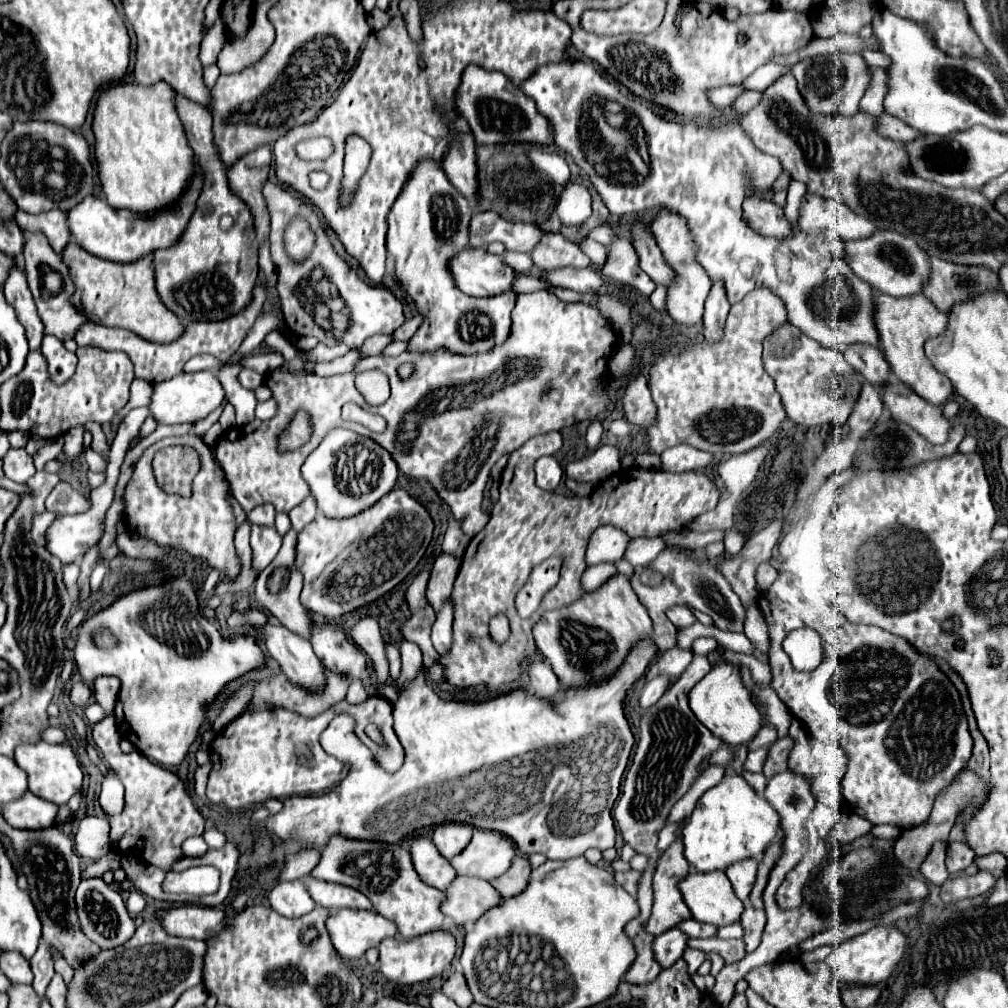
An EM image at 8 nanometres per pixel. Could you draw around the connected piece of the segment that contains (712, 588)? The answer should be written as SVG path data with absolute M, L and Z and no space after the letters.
M665 547L649 567L659 571L659 573L663 573L665 583L661 587L641 585L637 569L635 569L633 577L631 577L631 587L635 589L635 593L639 595L641 603L649 611L649 617L653 621L653 637L655 637L655 643L657 643L657 647L661 651L667 651L667 649L675 647L677 629L673 629L673 625L665 617L665 611L669 607L673 607L673 605L683 605L683 607L707 613L709 617L713 617L717 629L743 631L743 615L745 615L743 605L741 605L739 597L733 593L729 581L723 577L723 573L717 569L717 565L711 563L703 555L703 551L701 551L699 557L693 557L689 553L683 553L683 549L679 549L679 547Z

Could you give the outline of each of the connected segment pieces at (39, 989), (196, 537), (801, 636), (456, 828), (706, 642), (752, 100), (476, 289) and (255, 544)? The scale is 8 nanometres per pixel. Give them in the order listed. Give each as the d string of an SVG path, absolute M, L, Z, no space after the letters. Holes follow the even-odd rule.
M41 943L39 951L33 955L33 959L29 963L31 963L31 971L33 971L31 987L35 989L37 995L45 995L45 989L51 981L51 975L55 975L53 961L51 961L51 945Z
M181 435L181 437L161 439L155 445L151 445L149 449L145 449L145 453L141 455L139 463L135 465L135 473L125 489L123 515L125 515L127 529L131 529L131 531L139 529L139 533L143 537L153 539L159 545L171 545L175 549L185 549L193 557L207 559L207 563L213 569L227 573L229 577L235 577L239 571L239 559L237 559L235 547L233 547L235 523L233 523L231 507L225 501L225 491L227 491L225 475L215 471L215 465L211 459L211 449L203 443L201 437ZM175 445L189 445L189 447L195 447L195 451L199 453L201 467L192 481L193 497L191 499L185 499L179 493L165 493L153 475L153 465L151 465L153 455L159 449L175 447Z
M800 628L790 632L782 646L797 671L811 671L821 663L821 637L813 629Z
M443 823L437 825L431 839L435 843L435 847L439 849L439 853L447 859L451 859L453 855L457 855L459 851L463 851L463 847L469 843L473 835L473 827L471 825L463 825L463 823Z
M699 637L693 641L693 647L691 647L691 651L697 655L709 655L715 649L717 649L717 641L713 637Z
M745 91L745 93L741 93L741 95L735 99L733 111L737 111L737 113L747 113L749 109L753 109L753 107L759 103L759 99L761 99L761 93L759 93L759 91Z
M463 249L449 259L447 267L455 287L473 297L499 295L509 291L513 281L513 269L485 249Z
M251 525L251 547L253 547L253 567L261 571L271 563L281 547L281 535L275 527Z

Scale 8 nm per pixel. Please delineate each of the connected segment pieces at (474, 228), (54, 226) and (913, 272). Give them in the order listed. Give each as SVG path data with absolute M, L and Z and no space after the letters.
M481 211L479 215L473 215L469 225L471 247L487 247L489 243L499 241L507 251L529 253L541 235L543 231L537 225L505 221L495 211Z
M59 209L43 211L43 213L37 213L37 215L17 210L14 215L14 221L23 221L21 225L25 225L25 227L45 231L45 237L47 237L47 241L51 243L51 247L53 247L55 253L61 253L61 249L65 247L65 243L69 243L71 233L67 231L65 215L63 215L63 211L59 211Z
M879 229L867 239L847 241L845 243L845 261L853 269L853 273L867 281L879 293L891 297L905 297L921 293L921 283L927 279L927 255L917 247L913 239L907 239L895 231Z

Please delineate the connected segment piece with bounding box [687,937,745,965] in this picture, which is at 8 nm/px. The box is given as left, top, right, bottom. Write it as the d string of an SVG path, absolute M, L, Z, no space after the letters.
M689 937L687 939L687 945L691 949L701 949L705 953L717 951L729 965L735 963L735 961L739 961L739 959L743 959L743 955L745 955L743 941L741 939L727 939L727 941L723 941L723 939L713 939L713 937L711 939L695 939L695 937Z

